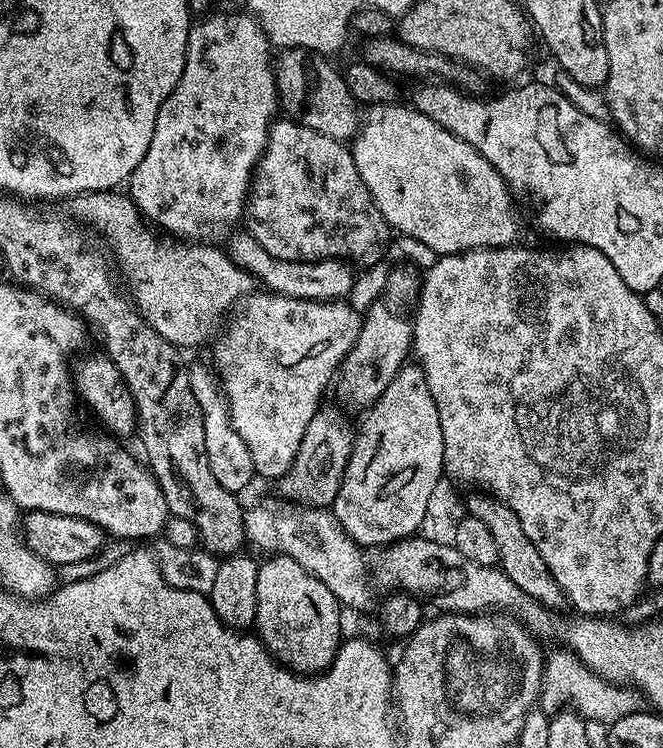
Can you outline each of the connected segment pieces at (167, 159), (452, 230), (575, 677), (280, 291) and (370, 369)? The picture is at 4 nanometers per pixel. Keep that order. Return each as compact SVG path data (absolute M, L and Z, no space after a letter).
M244 10L241 12L216 12L213 16L207 16L200 18L205 18L205 20L200 20L197 24L195 21L188 29L188 53L184 59L182 78L178 78L178 86L174 86L174 90L168 95L166 102L162 102L162 110L158 110L158 118L154 122L154 138L150 138L150 150L146 150L146 158L142 158L142 162L133 170L126 184L127 195L136 203L136 209L139 210L145 221L151 222L157 229L165 228L168 231L165 233L184 242L223 241L230 232L230 228L224 224L232 224L239 216L241 219L245 215L246 201L252 186L252 175L261 156L265 154L269 129L278 116L276 113L276 108L278 112L278 93L276 91L274 52L270 47L268 35L260 29L260 24L256 21L255 16Z
M397 102L371 105L363 113L359 129L350 144L354 166L358 166L358 174L362 174L362 182L366 182L366 190L370 190L382 218L386 218L389 229L396 231L397 228L402 235L409 236L410 239L417 240L420 244L425 244L430 251L436 252L432 254L440 256L449 256L455 252L469 252L475 248L507 248L515 245L519 241L516 239L520 236L520 220L516 217L517 205L513 201L511 192L508 191L506 182L498 174L498 170L494 170L494 166L490 166L490 162L486 162L486 158L482 158L482 154L478 154L478 150L474 150L474 146L462 142L462 138L450 134L438 122L426 118L426 114L417 112L415 107L403 108L402 104Z
M559 651L554 653L553 656L551 653L544 666L542 696L545 701L547 699L569 700L572 703L569 705L589 721L596 720L599 716L615 718L641 711L642 697L636 689L613 684L611 680L603 680L599 674L591 672L573 652Z
M233 231L226 240L226 253L239 268L246 270L257 281L260 280L265 289L286 298L302 298L303 300L344 300L349 295L354 281L351 263L340 258L330 260L283 260L274 258L256 239L251 231Z
M382 303L370 304L363 313L358 338L338 369L341 390L348 395L349 402L361 410L371 408L382 390L390 386L394 374L398 374L398 370L409 363L410 353L413 351L412 320L399 316L391 303Z

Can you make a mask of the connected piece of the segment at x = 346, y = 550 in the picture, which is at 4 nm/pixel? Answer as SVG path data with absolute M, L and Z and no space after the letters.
M279 499L276 500L260 500L245 511L244 535L247 543L265 548L268 554L294 558L307 572L314 574L314 578L318 578L318 582L322 582L345 609L366 611L372 604L372 588L364 573L365 553L361 545L348 537L328 508L285 506Z

